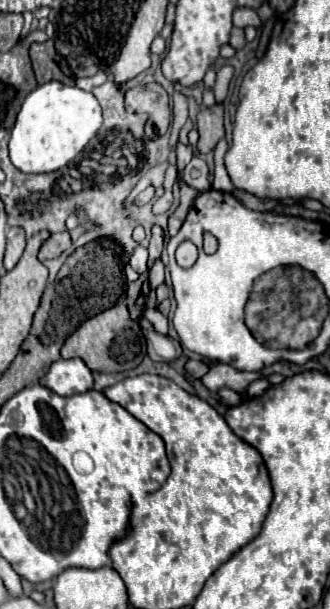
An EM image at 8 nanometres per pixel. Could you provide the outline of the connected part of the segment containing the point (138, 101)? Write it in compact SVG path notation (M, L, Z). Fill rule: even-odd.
M152 82L152 84L142 84L126 90L124 104L126 110L146 112L146 114L152 112L152 116L158 116L158 136L166 134L172 114L168 108L168 94L160 84Z

